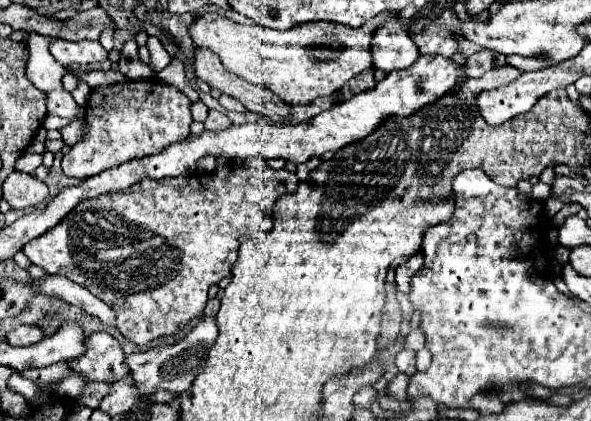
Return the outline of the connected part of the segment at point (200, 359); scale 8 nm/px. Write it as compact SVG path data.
M202 317L198 327L194 327L182 341L166 347L156 347L146 353L128 355L124 365L128 367L128 375L132 377L134 387L142 395L156 393L156 391L184 393L186 387L190 387L192 381L202 373L202 367L206 367L206 351L212 347L216 335L218 335L218 327L214 323L214 317Z

